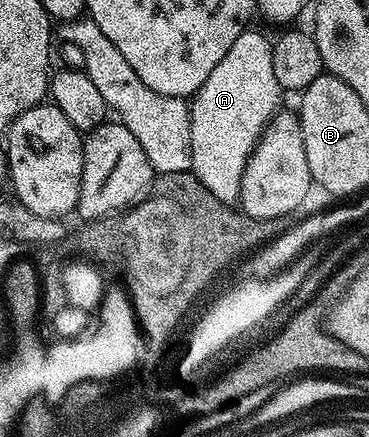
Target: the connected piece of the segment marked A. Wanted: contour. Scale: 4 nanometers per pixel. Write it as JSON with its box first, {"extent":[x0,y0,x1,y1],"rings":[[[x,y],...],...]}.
{"extent":[189,30,282,205],"rings":[[[246,30],[234,38],[234,46],[226,50],[210,78],[202,82],[194,97],[194,118],[189,122],[192,175],[214,194],[214,198],[231,205],[239,201],[240,183],[249,154],[256,149],[264,127],[281,107],[282,90],[278,78],[274,78],[273,41],[252,31]]]}

